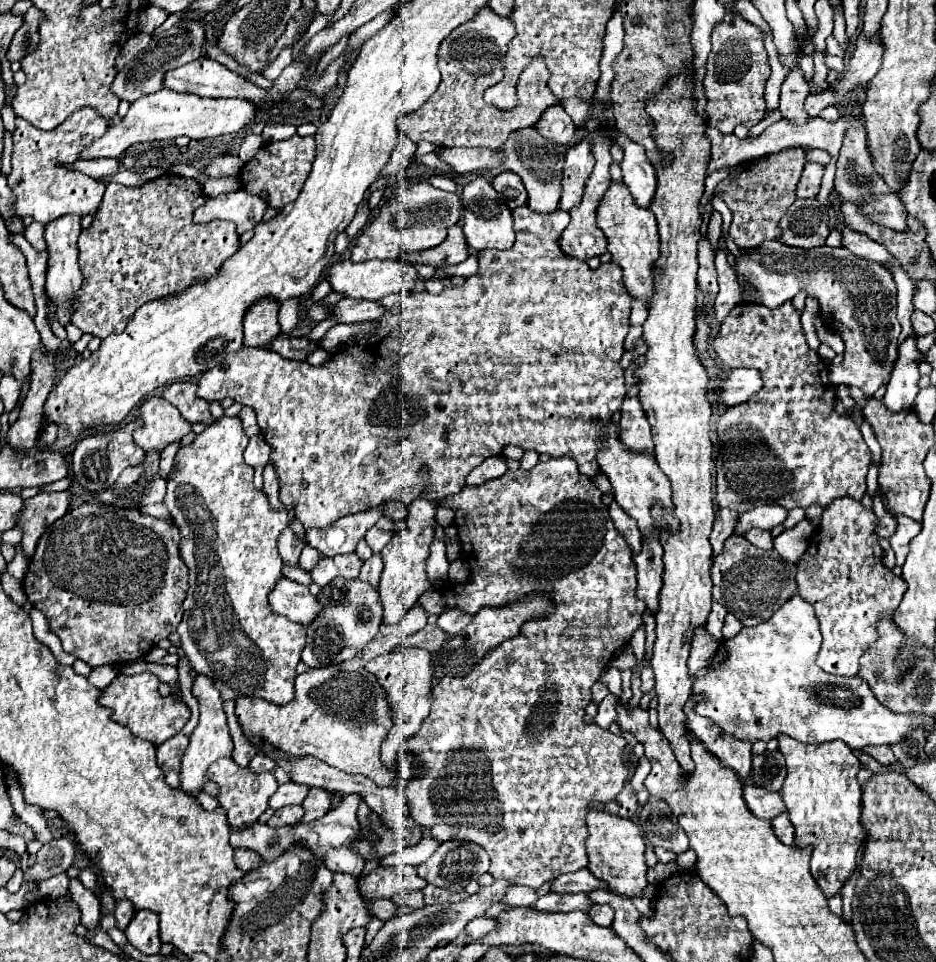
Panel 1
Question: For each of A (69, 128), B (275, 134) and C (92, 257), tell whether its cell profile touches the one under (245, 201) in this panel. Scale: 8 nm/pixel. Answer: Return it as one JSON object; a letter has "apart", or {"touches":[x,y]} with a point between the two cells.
{"A":"apart","B":"apart","C":{"touches":[214,219]}}

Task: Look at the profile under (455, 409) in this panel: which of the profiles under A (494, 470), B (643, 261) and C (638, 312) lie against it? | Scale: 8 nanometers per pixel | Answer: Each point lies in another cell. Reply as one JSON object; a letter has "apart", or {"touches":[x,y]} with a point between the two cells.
{"A":{"touches":[478,466]},"B":{"touches":[622,278]},"C":{"touches":[629,312]}}

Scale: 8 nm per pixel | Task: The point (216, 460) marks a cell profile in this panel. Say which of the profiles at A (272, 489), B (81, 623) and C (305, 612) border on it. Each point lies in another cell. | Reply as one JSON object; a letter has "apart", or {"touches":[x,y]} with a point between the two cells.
{"A":{"touches":[273,508]},"B":{"touches":[188,574]},"C":{"touches":[279,612]}}

